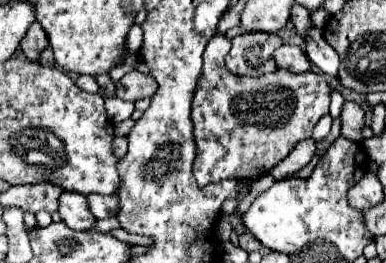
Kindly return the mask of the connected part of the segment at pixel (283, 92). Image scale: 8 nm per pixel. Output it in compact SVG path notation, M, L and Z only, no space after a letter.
M215 34L211 38L203 54L203 74L193 98L191 118L197 144L193 176L199 186L227 178L255 180L269 174L299 140L311 138L319 118L329 114L331 88L323 74L277 70L275 74L259 78L235 76L225 68L229 48L231 40L225 34Z

